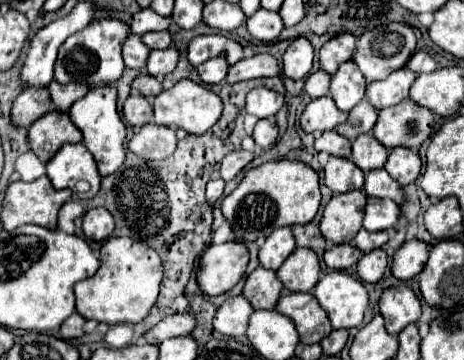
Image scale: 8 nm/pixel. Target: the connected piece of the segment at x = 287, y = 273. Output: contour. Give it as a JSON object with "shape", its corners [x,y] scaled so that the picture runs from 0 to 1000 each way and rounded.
{"shape":[[[638,686],[595,758],[621,808],[672,808],[690,769],[690,731],[672,692]]]}

